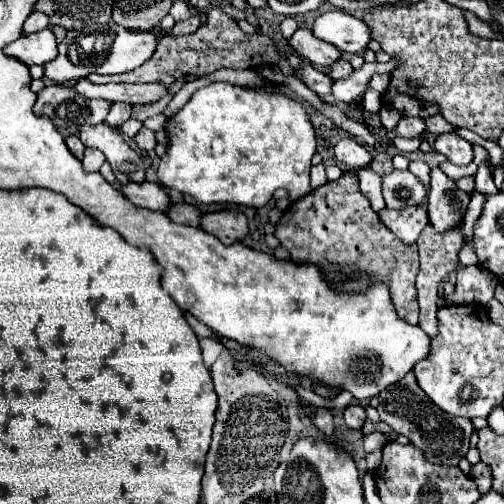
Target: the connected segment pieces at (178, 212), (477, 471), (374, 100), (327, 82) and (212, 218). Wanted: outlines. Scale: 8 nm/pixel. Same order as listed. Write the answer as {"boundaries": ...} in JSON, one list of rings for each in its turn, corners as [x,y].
{"boundaries":[[[[173,204],[167,216],[179,224],[189,224],[189,226],[201,226],[201,212],[199,208],[191,204]]],[[[483,462],[473,464],[469,476],[473,478],[473,482],[477,484],[477,488],[479,488],[481,494],[485,494],[487,490],[491,490],[491,470]]],[[[373,89],[367,90],[364,94],[363,107],[370,113],[378,113],[382,106],[380,101],[381,95],[379,92]]],[[[303,62],[299,68],[291,68],[291,70],[293,70],[293,74],[295,74],[299,80],[305,82],[305,86],[307,86],[309,90],[317,92],[319,96],[327,96],[327,94],[331,92],[333,80],[331,80],[327,74],[315,70],[309,62]]],[[[237,208],[203,214],[203,230],[215,234],[225,246],[233,242],[241,242],[249,234],[247,218]]]]}

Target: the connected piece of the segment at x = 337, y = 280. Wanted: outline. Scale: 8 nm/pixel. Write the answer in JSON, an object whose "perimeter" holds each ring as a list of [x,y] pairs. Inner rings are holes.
{"perimeter":[[[353,170],[299,198],[297,204],[293,202],[281,216],[281,222],[277,222],[275,236],[295,264],[317,266],[335,292],[359,294],[371,284],[387,284],[397,316],[417,324],[417,246],[407,246],[391,234],[359,190],[359,178]]]}

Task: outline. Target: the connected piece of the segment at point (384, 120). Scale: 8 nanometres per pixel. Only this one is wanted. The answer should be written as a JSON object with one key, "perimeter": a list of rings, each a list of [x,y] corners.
{"perimeter":[[[383,106],[379,112],[379,118],[381,118],[381,124],[385,130],[393,130],[397,126],[397,122],[401,120],[401,114],[397,110],[393,110],[391,106]]]}

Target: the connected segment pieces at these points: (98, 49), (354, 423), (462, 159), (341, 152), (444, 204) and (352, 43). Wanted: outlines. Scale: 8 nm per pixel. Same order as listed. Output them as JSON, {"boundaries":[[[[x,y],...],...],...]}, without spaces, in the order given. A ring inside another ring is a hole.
{"boundaries":[[[[197,16],[175,22],[175,26],[169,28],[169,30],[157,28],[159,30],[157,34],[155,32],[131,32],[131,30],[111,22],[111,24],[107,24],[107,26],[93,32],[91,52],[85,52],[81,48],[81,30],[69,30],[65,40],[59,44],[59,56],[45,64],[45,76],[51,78],[57,84],[71,84],[71,80],[87,78],[91,72],[97,72],[97,74],[123,74],[127,70],[135,70],[147,58],[151,58],[151,54],[155,52],[155,46],[157,46],[161,36],[185,36],[185,34],[195,32],[195,28],[199,28],[199,18]]],[[[351,404],[345,408],[345,424],[347,428],[361,428],[363,422],[365,422],[365,410],[363,406],[357,406],[357,404]]],[[[451,132],[451,134],[439,134],[439,138],[435,138],[433,148],[441,154],[447,156],[447,160],[451,160],[457,166],[465,166],[473,160],[473,150],[471,144],[467,140],[463,140],[459,134]]],[[[347,136],[347,138],[343,138],[343,140],[337,142],[337,146],[335,146],[335,158],[345,168],[359,170],[359,168],[367,166],[373,156],[371,156],[371,152],[363,144],[359,144],[355,138]]],[[[431,168],[427,202],[429,224],[435,228],[435,232],[445,234],[447,230],[459,228],[463,224],[463,216],[469,206],[469,194],[459,190],[441,168]]],[[[329,10],[315,20],[313,32],[317,38],[335,44],[347,54],[359,54],[367,50],[369,40],[373,38],[371,28],[357,16],[351,16],[343,10]]]]}

